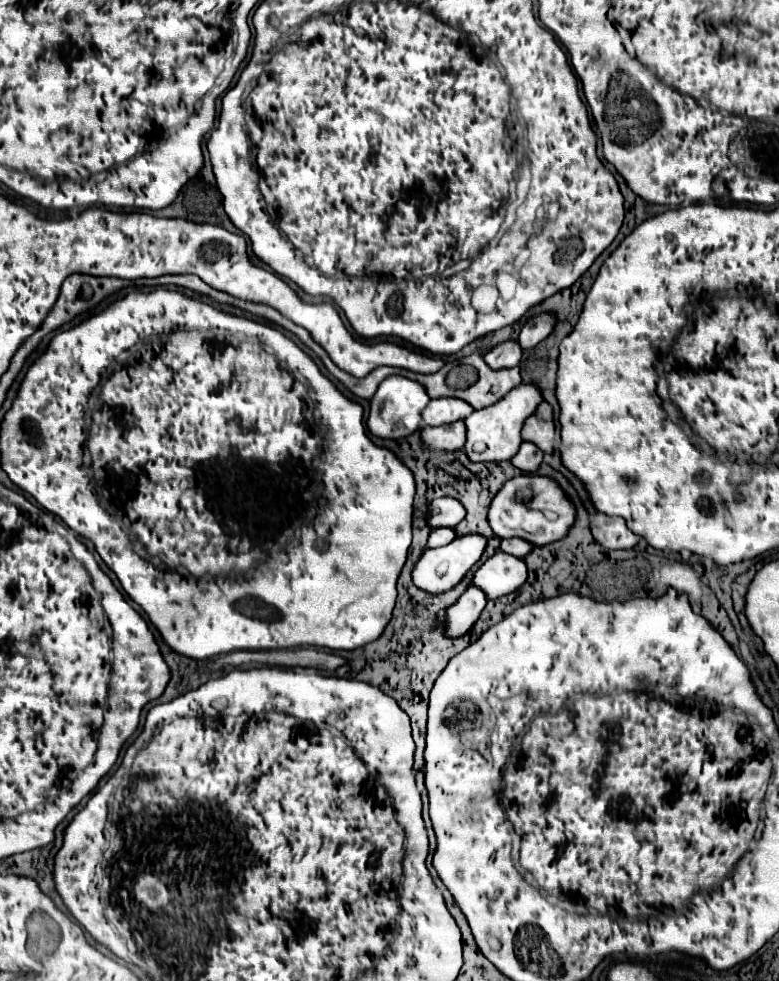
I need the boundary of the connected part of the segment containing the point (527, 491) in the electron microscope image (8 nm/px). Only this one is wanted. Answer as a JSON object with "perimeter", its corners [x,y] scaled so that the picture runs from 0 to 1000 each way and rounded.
{"perimeter":[[[665,484],[639,501],[629,513],[626,535],[637,547],[668,547],[683,556],[701,556],[721,549],[737,533],[737,515],[724,507],[721,498],[703,486]]]}

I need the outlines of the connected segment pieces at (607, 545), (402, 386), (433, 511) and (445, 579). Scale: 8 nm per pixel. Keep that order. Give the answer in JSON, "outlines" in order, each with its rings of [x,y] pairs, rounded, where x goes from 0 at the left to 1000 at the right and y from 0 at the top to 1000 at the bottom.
{"outlines":[[[[773,523],[760,527],[757,541],[763,551],[775,560],[809,560],[822,551],[819,545],[804,539],[804,533],[796,527],[780,527]]],[[[506,382],[490,388],[483,403],[475,409],[475,423],[470,427],[470,433],[478,443],[488,448],[516,448],[537,439],[542,429],[542,419],[552,411],[552,405],[547,405],[547,397],[542,392],[534,392],[534,388],[526,388],[521,384]]],[[[567,507],[567,509],[557,509],[549,515],[549,527],[547,533],[555,539],[565,539],[565,537],[583,537],[588,535],[588,531],[593,531],[598,519],[593,519],[593,513],[583,511],[580,507]]],[[[593,545],[593,547],[585,547],[580,554],[575,554],[570,558],[547,560],[542,564],[542,568],[534,572],[531,580],[529,580],[529,592],[531,592],[531,596],[537,600],[552,604],[552,607],[562,607],[562,604],[570,604],[570,602],[580,600],[596,588],[596,584],[603,582],[606,576],[619,568],[621,558],[624,558],[624,549],[621,547]]]]}

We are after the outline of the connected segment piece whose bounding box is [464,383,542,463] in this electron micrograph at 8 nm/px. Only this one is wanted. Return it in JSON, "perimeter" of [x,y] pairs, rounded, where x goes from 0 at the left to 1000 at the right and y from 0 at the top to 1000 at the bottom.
{"perimeter":[[[670,390],[665,397],[660,397],[660,401],[652,401],[650,405],[644,405],[644,409],[639,409],[639,413],[629,413],[624,417],[608,419],[596,429],[596,433],[598,433],[598,452],[596,452],[598,466],[608,472],[624,472],[624,470],[639,472],[639,470],[657,468],[670,454],[670,448],[668,448],[670,429],[675,429],[675,425],[680,425],[680,421],[685,421],[691,411],[696,411],[693,399],[685,392]]]}

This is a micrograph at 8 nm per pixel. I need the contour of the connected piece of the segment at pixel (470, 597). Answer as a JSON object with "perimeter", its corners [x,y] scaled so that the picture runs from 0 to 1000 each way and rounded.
{"perimeter":[[[598,600],[598,604],[573,621],[570,627],[570,647],[575,651],[596,649],[606,637],[614,633],[624,617],[624,607],[616,600]]]}

